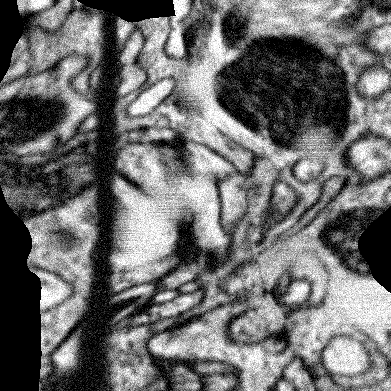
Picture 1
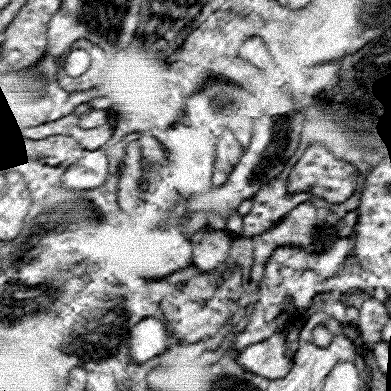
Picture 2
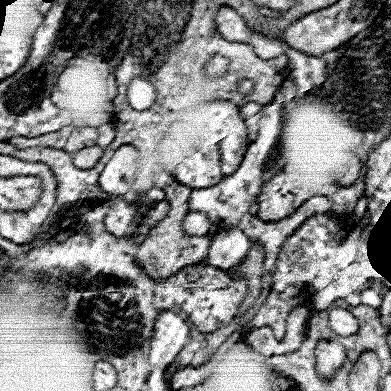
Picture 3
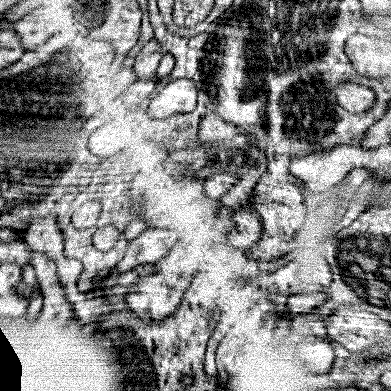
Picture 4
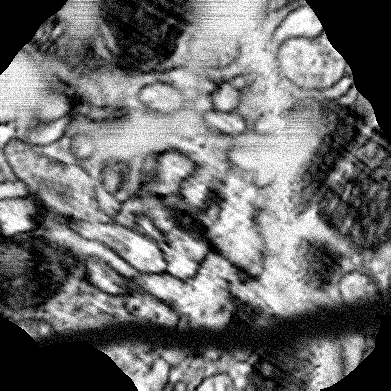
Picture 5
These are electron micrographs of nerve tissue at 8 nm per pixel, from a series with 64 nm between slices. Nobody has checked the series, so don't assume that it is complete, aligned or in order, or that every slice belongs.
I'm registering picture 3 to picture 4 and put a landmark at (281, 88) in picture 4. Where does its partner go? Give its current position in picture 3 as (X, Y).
(84, 302)

